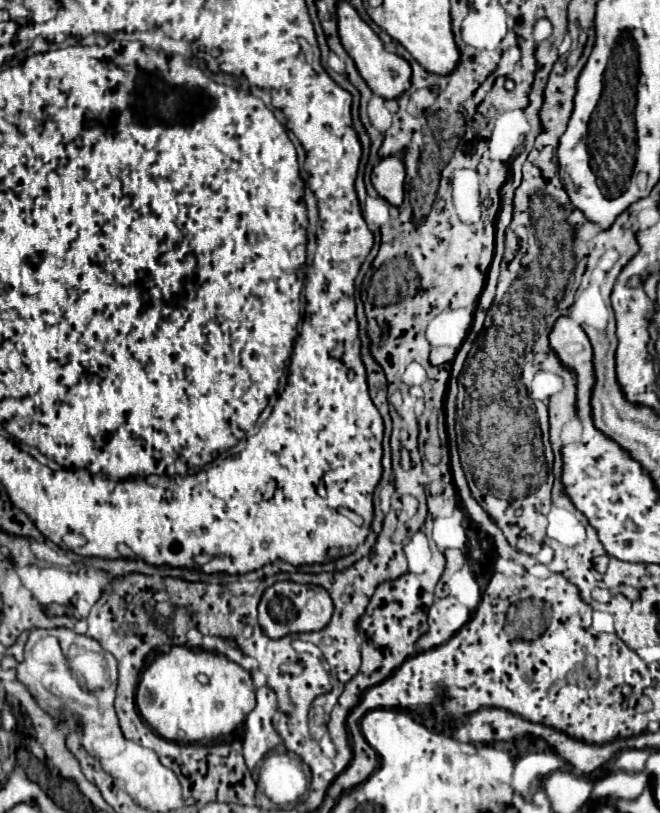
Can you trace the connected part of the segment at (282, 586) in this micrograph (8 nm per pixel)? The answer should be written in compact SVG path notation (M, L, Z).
M276 582L262 594L262 602L258 606L258 618L262 632L268 638L278 640L290 634L322 630L324 626L328 626L332 610L334 610L332 598L324 588L310 584L296 584L296 582Z

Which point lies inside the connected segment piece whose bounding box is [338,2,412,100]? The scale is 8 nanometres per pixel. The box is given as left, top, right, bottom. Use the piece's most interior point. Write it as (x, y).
(388, 75)

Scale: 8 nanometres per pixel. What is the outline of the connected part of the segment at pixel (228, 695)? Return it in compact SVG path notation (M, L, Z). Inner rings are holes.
M176 646L146 668L136 692L136 706L150 728L166 740L192 744L226 736L238 728L256 706L250 672L222 654Z

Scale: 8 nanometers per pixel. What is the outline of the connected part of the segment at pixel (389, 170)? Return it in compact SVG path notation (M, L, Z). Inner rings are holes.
M396 156L382 160L372 170L372 184L376 192L392 206L400 206L404 202L404 178L406 178L404 164Z

